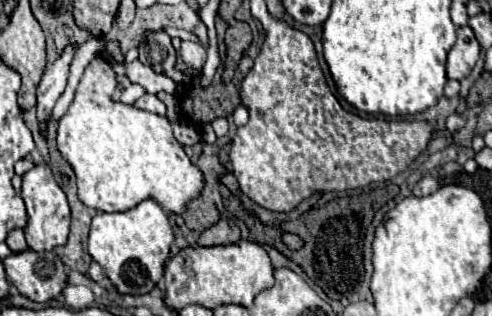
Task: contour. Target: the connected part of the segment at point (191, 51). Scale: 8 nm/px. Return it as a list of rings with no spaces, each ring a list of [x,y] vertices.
[[[182,42],[180,56],[188,68],[202,68],[206,62],[206,48],[198,42]]]

